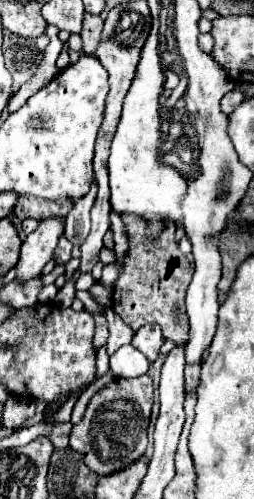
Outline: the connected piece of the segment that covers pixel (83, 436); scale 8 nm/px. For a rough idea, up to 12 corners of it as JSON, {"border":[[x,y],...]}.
{"border":[[152,380],[96,392],[70,446],[100,476],[144,456]]}

